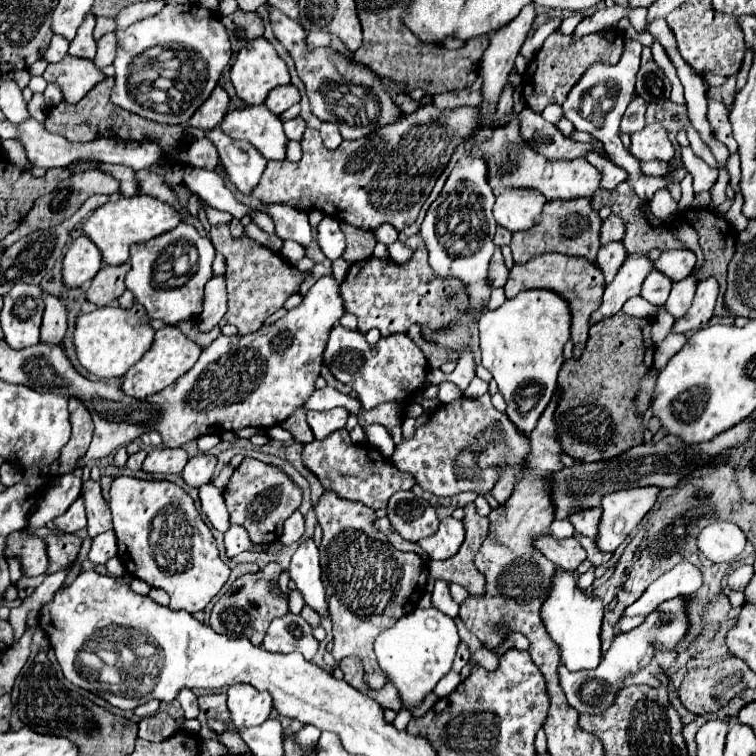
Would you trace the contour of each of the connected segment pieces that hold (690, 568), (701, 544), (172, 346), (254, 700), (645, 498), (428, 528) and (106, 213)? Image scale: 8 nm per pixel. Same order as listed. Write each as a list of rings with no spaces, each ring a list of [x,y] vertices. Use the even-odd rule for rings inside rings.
[[[680,563],[668,573],[664,573],[662,577],[658,577],[656,583],[652,583],[644,591],[644,595],[624,611],[624,617],[648,615],[666,599],[672,599],[678,595],[692,595],[702,587],[702,583],[704,583],[704,575],[696,565]]]
[[[726,521],[712,523],[702,529],[698,535],[698,549],[712,561],[712,563],[728,563],[736,559],[746,547],[744,531]]]
[[[164,327],[164,329],[156,331],[156,339],[154,339],[154,345],[150,347],[150,351],[124,375],[122,391],[126,395],[138,397],[138,399],[158,393],[166,385],[170,385],[178,377],[182,377],[196,363],[200,353],[202,353],[202,349],[194,341],[190,341],[178,327]]]
[[[252,685],[228,687],[228,709],[238,729],[262,725],[272,713],[272,697],[266,691],[258,691]]]
[[[650,485],[606,495],[602,499],[602,521],[596,539],[598,549],[612,553],[654,507],[658,493],[660,489]]]
[[[412,491],[394,493],[388,501],[386,517],[396,533],[414,543],[434,535],[440,523],[436,509],[428,501],[416,497]]]
[[[134,195],[134,197],[120,197],[118,201],[108,201],[102,207],[98,207],[84,223],[84,233],[98,245],[104,263],[120,265],[128,261],[130,245],[150,241],[152,237],[174,229],[180,221],[182,217],[172,205],[150,195]]]

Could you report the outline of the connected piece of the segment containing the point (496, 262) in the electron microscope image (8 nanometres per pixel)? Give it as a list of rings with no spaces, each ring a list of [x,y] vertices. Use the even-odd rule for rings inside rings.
[[[496,247],[494,255],[492,255],[492,261],[490,261],[490,281],[494,283],[492,287],[504,287],[506,281],[508,281],[508,269],[504,265],[504,257],[502,257],[502,251],[500,247]]]

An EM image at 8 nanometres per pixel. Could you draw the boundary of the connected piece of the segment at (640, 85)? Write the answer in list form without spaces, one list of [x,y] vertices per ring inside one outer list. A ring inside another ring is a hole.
[[[642,49],[642,63],[636,79],[636,91],[640,97],[644,97],[648,103],[656,103],[670,97],[670,81],[666,79],[664,71],[656,65],[652,57],[652,49]]]

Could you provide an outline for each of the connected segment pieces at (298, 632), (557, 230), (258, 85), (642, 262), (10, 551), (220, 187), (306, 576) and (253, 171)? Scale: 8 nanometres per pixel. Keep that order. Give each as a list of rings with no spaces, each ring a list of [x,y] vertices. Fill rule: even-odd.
[[[294,613],[274,619],[262,641],[262,647],[266,651],[272,653],[300,651],[306,657],[306,661],[312,661],[312,657],[318,651],[318,645],[320,643],[312,635],[312,627],[300,615]]]
[[[568,199],[568,201],[548,201],[544,211],[542,211],[542,221],[540,225],[534,225],[526,231],[516,231],[512,237],[512,253],[516,263],[526,263],[536,255],[558,251],[564,255],[578,255],[586,257],[588,261],[596,259],[600,241],[598,241],[598,231],[600,231],[602,219],[598,213],[590,207],[590,199]]]
[[[258,37],[258,39],[250,41],[248,47],[240,49],[238,59],[230,69],[230,79],[232,79],[236,95],[240,99],[244,99],[248,105],[260,105],[260,103],[266,101],[268,93],[274,87],[290,83],[290,73],[288,73],[288,67],[284,63],[284,59],[274,49],[274,45],[266,37]]]
[[[646,255],[628,257],[624,261],[624,265],[620,267],[618,275],[614,277],[614,281],[610,285],[606,285],[604,301],[602,301],[600,309],[596,309],[592,313],[590,323],[598,323],[614,313],[618,313],[628,297],[634,297],[640,293],[642,281],[648,277],[650,271],[654,271],[654,261],[648,259]]]
[[[14,531],[6,541],[6,557],[20,557],[22,571],[28,577],[36,577],[46,573],[48,557],[46,557],[46,541],[38,535],[26,531]]]
[[[186,167],[184,183],[196,195],[200,195],[210,207],[228,211],[237,219],[242,219],[244,215],[248,215],[252,211],[250,207],[242,205],[235,199],[231,191],[224,185],[224,181],[214,171],[200,169],[200,167]]]
[[[314,539],[300,541],[290,563],[290,579],[296,581],[296,587],[302,591],[304,601],[316,609],[320,615],[328,615],[328,605],[324,599],[324,587],[320,581],[320,563],[318,547]]]
[[[220,127],[208,131],[206,137],[216,145],[230,181],[248,195],[258,185],[258,173],[264,171],[268,161],[248,141],[234,141]]]

